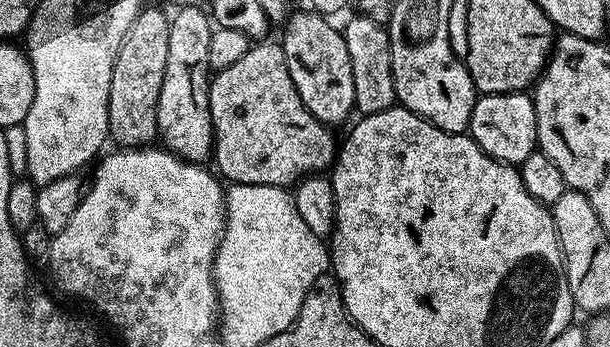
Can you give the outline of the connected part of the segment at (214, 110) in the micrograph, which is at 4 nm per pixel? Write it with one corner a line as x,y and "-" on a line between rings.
255,44
243,57
236,59
232,67
217,70
209,82
210,118
214,124
212,157
215,162
218,160
217,172
227,182
290,187
303,177
329,170
336,160
336,141
334,145
334,137
330,134
333,132
304,107
292,83
292,75
288,75
281,44
266,44

